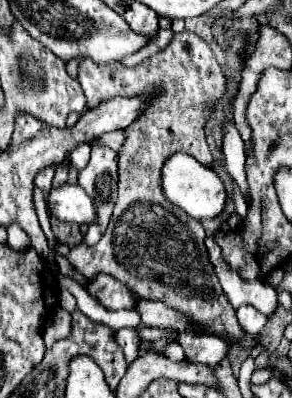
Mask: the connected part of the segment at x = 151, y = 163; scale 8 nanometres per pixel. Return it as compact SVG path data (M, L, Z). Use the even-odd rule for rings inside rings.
M183 31L163 51L135 67L125 67L121 61L99 65L85 57L79 63L77 79L85 91L89 109L113 97L133 95L145 97L147 109L131 127L123 129L125 143L117 153L119 197L105 235L93 247L85 243L75 245L67 255L69 263L85 277L107 273L123 281L135 295L165 303L231 347L245 337L245 331L235 317L235 309L223 295L213 265L207 261L205 231L199 221L187 217L187 213L163 197L159 183L161 165L171 153L183 151L203 165L211 165L213 161L205 141L205 123L211 117L213 105L227 91L227 79L213 49L199 35Z

